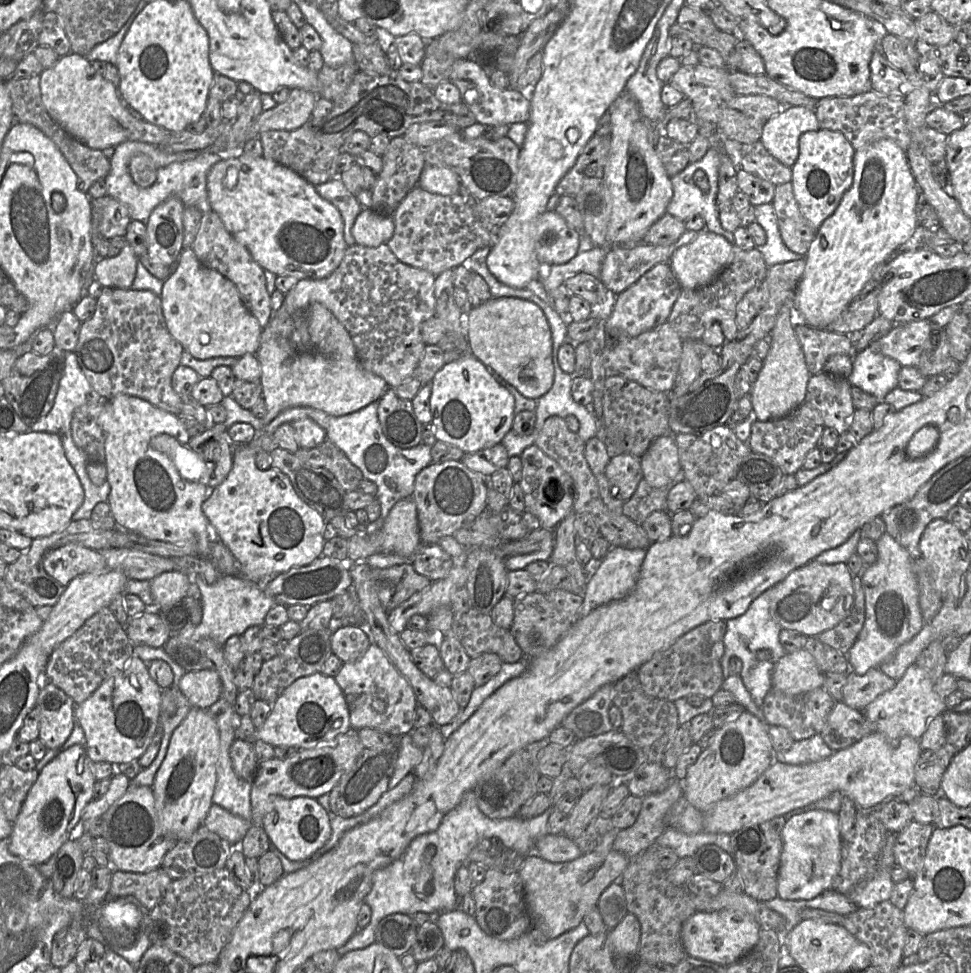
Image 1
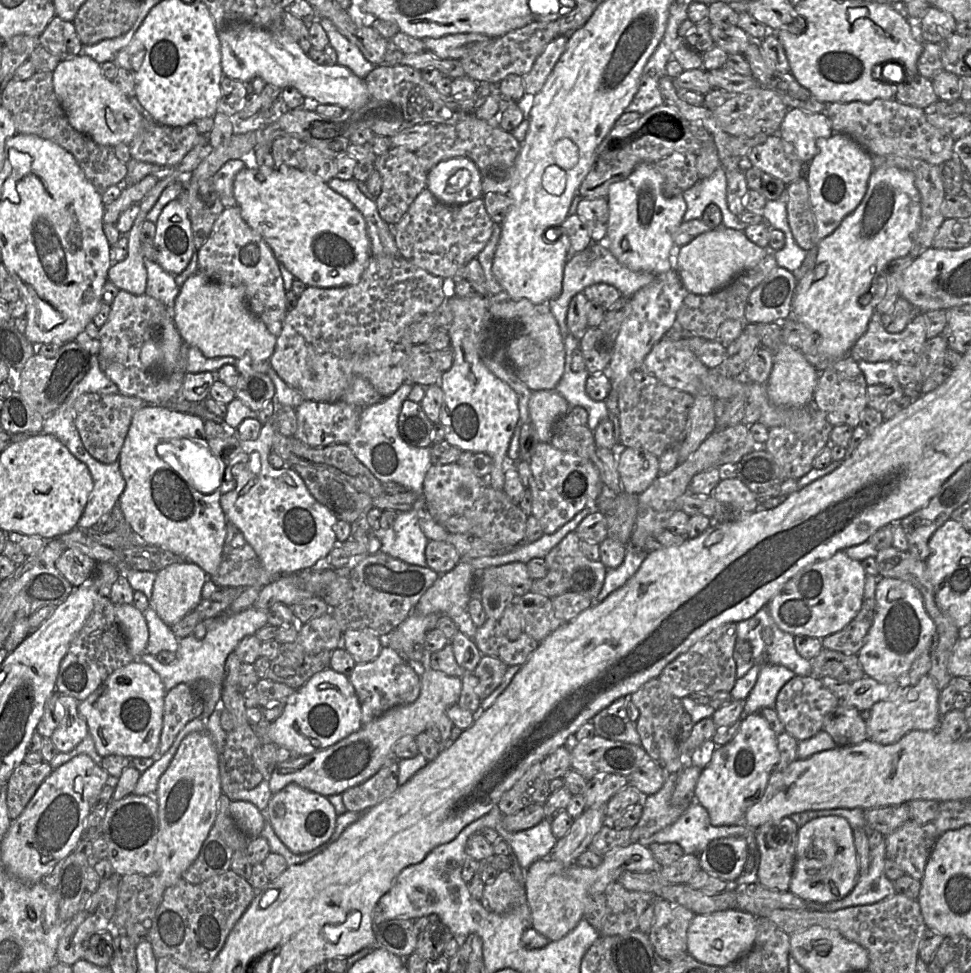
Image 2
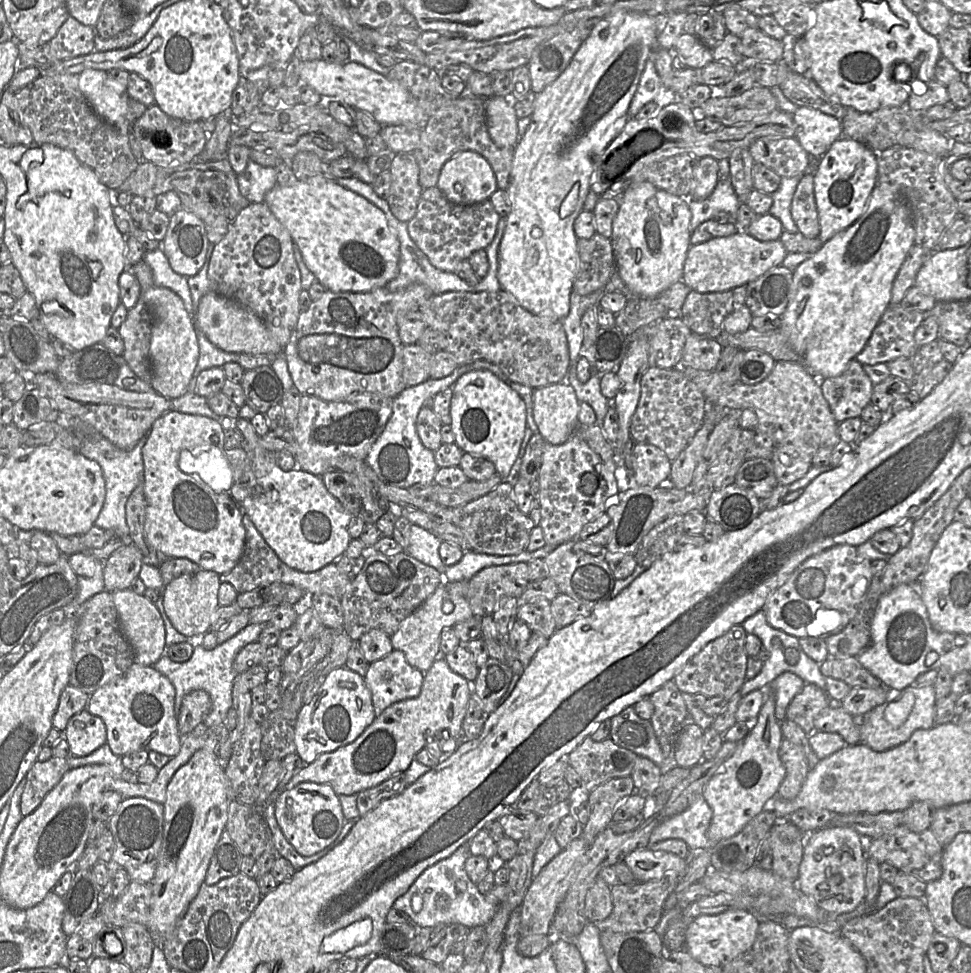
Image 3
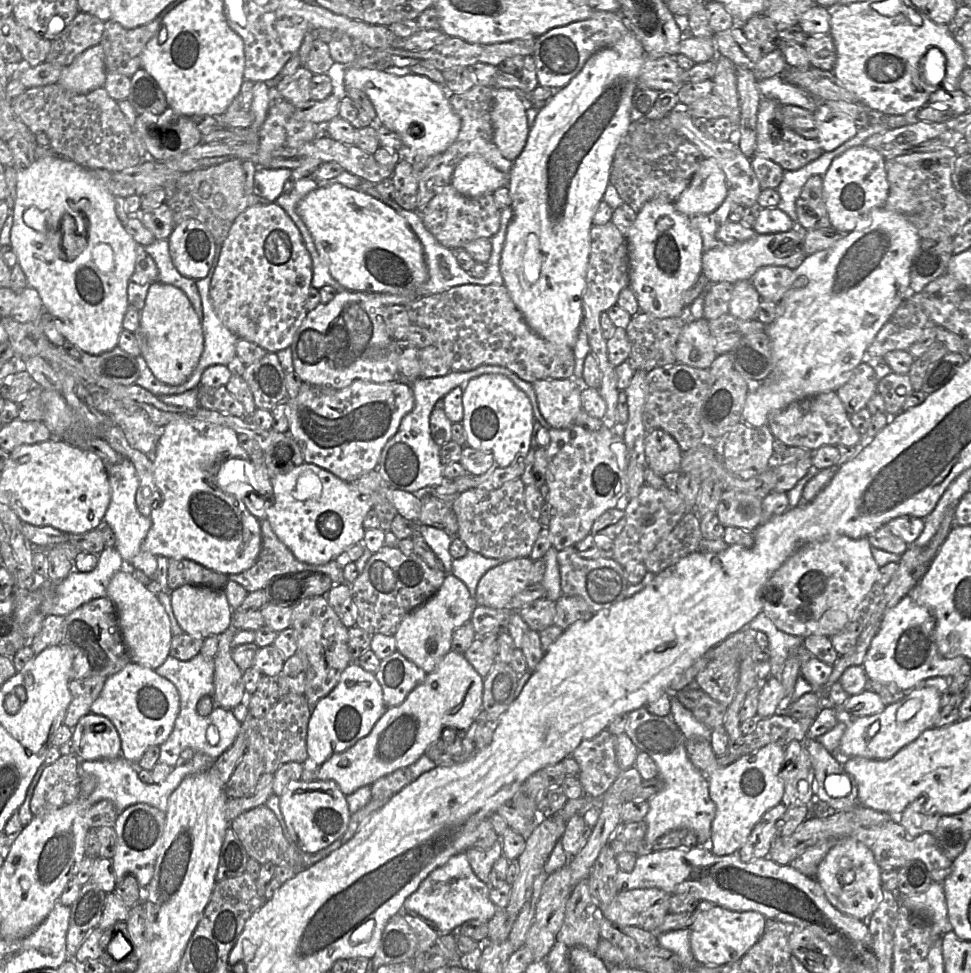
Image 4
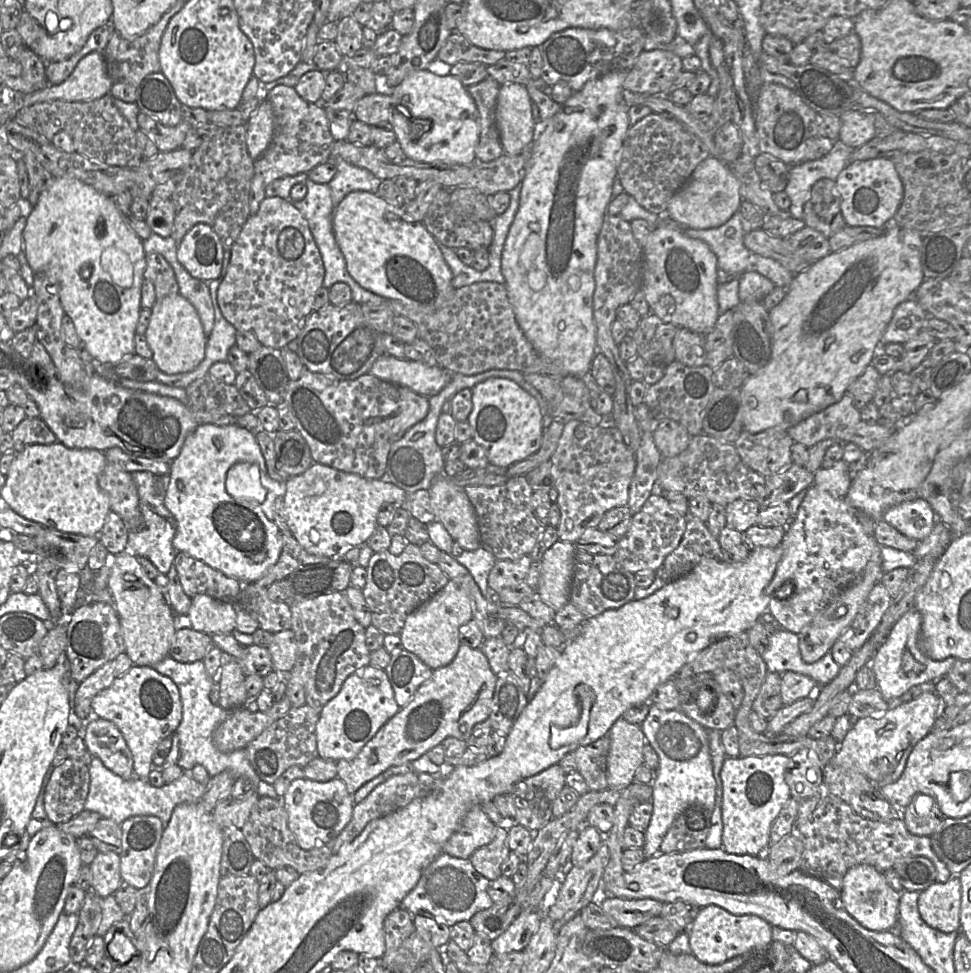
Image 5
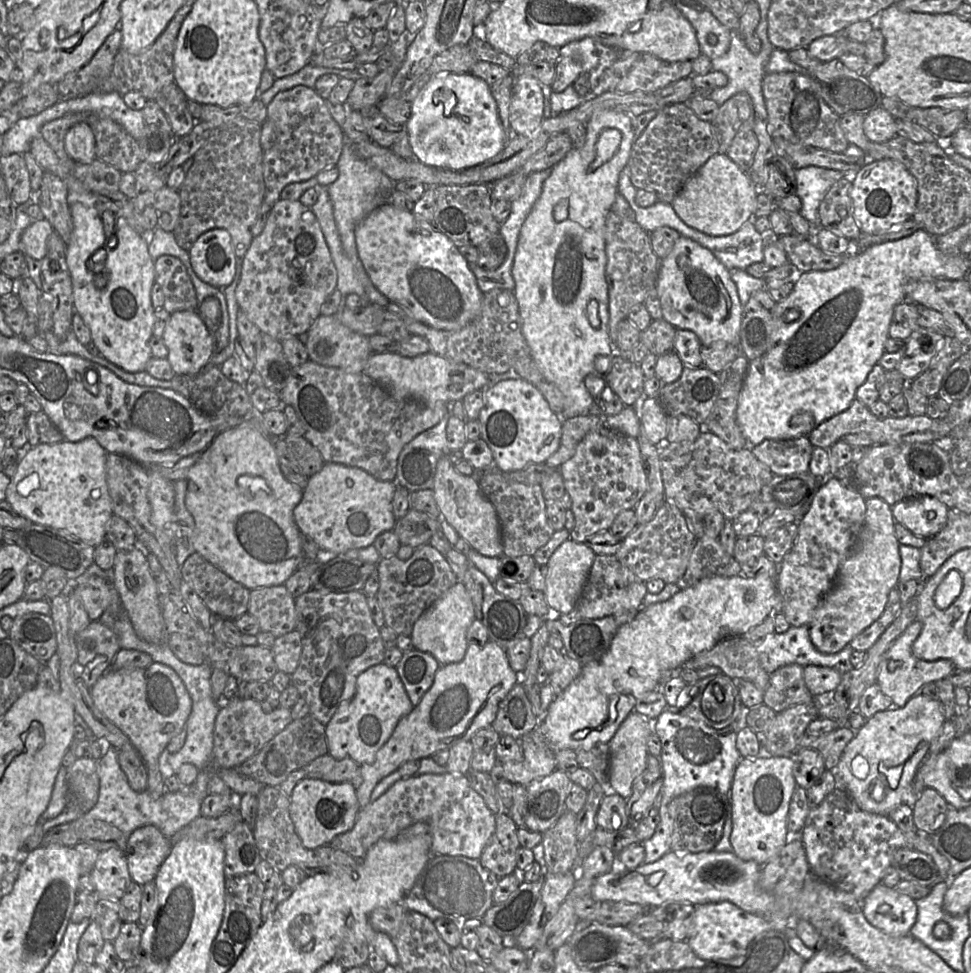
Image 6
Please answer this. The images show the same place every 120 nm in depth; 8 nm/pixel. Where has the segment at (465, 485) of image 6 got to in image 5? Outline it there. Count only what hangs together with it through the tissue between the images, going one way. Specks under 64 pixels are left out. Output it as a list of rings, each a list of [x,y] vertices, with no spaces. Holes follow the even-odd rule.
[[[441,473],[434,479],[428,490],[422,489],[408,493],[401,507],[422,523],[428,524],[433,521],[441,523],[453,541],[459,543],[464,550],[476,550],[481,547],[474,507],[465,489],[457,486],[450,476]]]

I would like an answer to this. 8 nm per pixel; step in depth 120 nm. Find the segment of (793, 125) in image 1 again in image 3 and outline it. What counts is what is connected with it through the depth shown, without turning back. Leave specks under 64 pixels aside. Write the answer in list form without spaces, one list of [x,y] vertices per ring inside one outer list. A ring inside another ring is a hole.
[[[798,107],[793,120],[794,137],[812,157],[820,158],[842,135],[840,119],[814,108]]]

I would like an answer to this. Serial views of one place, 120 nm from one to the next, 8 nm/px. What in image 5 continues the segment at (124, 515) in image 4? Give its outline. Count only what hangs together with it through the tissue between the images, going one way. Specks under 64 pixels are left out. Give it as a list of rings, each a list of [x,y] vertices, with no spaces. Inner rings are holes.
[[[136,471],[131,473],[131,475],[138,490],[139,507],[144,526],[140,530],[128,532],[128,542],[125,550],[136,557],[149,559],[156,566],[159,573],[166,575],[178,553],[172,545],[176,534],[176,522],[173,515],[164,505],[166,477],[157,476],[147,471]],[[158,481],[162,482],[162,493],[158,491]]]

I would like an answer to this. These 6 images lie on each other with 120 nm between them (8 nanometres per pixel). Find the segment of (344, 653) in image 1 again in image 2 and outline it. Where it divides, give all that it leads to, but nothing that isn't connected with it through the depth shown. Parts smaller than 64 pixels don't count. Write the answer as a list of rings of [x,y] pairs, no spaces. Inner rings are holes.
[[[368,627],[347,630],[342,633],[341,646],[352,655],[356,663],[367,663],[379,655],[383,637]]]

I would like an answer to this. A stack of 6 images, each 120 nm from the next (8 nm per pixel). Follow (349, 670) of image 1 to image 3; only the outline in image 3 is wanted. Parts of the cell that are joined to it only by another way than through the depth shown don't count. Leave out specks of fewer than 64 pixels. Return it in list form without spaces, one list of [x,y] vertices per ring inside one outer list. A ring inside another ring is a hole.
[[[393,649],[384,658],[369,664],[363,679],[371,692],[377,717],[392,704],[417,697],[424,673],[412,667],[401,651]]]

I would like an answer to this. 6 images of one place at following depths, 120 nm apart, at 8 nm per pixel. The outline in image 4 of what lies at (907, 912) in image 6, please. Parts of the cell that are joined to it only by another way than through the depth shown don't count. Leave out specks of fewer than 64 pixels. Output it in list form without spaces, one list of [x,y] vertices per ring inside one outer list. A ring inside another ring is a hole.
[[[852,837],[838,839],[819,864],[814,878],[836,909],[860,921],[868,920],[882,899],[881,868],[872,851]]]

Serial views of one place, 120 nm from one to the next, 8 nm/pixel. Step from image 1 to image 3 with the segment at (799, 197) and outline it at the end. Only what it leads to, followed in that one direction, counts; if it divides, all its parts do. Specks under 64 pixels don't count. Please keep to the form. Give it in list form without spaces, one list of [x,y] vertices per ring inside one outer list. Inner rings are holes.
[[[841,135],[818,158],[813,178],[814,197],[820,226],[818,238],[824,243],[837,233],[851,226],[866,210],[878,178],[877,152],[857,140]]]

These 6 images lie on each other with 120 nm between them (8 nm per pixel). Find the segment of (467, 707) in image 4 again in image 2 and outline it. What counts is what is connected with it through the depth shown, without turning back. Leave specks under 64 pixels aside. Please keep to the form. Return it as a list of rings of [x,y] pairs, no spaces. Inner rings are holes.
[[[426,655],[424,672],[421,675],[420,694],[414,702],[390,708],[329,747],[319,749],[311,754],[299,755],[293,760],[277,763],[268,780],[270,791],[275,794],[289,783],[296,783],[324,796],[341,794],[346,789],[370,778],[382,766],[398,761],[392,753],[394,743],[406,735],[415,737],[419,733],[425,732],[425,729],[430,725],[438,727],[442,739],[440,747],[441,749],[445,748],[454,726],[446,712],[450,706],[458,704],[461,686],[461,678],[449,676],[444,672],[430,668]]]

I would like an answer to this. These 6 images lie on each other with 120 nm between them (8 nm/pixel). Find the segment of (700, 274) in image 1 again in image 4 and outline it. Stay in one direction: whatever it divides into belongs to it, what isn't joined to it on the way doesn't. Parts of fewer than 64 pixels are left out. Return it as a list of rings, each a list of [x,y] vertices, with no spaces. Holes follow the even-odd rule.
[[[797,222],[793,229],[787,232],[773,234],[757,234],[754,237],[736,244],[720,244],[702,254],[702,275],[711,284],[729,282],[734,284],[739,280],[750,280],[764,266],[784,266],[790,269],[798,268],[807,257],[804,250],[804,237],[807,230]]]

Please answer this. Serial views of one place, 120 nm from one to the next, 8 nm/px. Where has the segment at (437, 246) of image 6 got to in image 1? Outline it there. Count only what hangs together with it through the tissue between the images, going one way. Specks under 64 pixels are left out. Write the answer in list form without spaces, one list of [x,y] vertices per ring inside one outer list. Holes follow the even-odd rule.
[[[248,154],[220,160],[215,163],[208,172],[207,192],[211,210],[219,215],[226,230],[235,240],[248,249],[252,258],[263,268],[264,271],[272,272],[277,276],[294,277],[297,280],[323,279],[333,273],[339,266],[344,257],[345,250],[349,247],[344,239],[344,225],[338,209],[332,203],[322,198],[317,193],[314,185],[310,184],[291,169],[274,161],[267,160],[263,157],[252,157]]]

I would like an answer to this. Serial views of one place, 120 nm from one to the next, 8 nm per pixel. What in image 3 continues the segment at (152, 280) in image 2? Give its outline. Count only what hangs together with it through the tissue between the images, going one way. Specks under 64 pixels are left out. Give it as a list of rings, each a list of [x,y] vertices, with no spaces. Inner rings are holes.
[[[161,247],[154,251],[146,251],[143,260],[152,271],[154,286],[166,287],[175,292],[182,299],[185,309],[193,314],[194,307],[188,277],[173,271]]]

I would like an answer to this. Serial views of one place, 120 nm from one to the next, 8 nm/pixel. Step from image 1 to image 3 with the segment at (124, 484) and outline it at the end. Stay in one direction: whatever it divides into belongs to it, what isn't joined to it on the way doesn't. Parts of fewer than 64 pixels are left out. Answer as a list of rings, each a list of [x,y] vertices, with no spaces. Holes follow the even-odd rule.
[[[175,410],[166,412],[152,424],[151,429],[147,434],[146,442],[142,448],[144,466],[143,485],[147,503],[144,531],[149,544],[153,547],[155,552],[159,553],[159,555],[166,558],[186,558],[198,564],[201,569],[210,570],[219,575],[230,572],[238,563],[244,550],[246,535],[242,522],[244,515],[243,511],[240,505],[237,504],[229,494],[229,491],[234,484],[234,474],[231,471],[230,463],[223,452],[224,448],[224,424],[220,418],[214,419],[205,416],[185,414]]]

